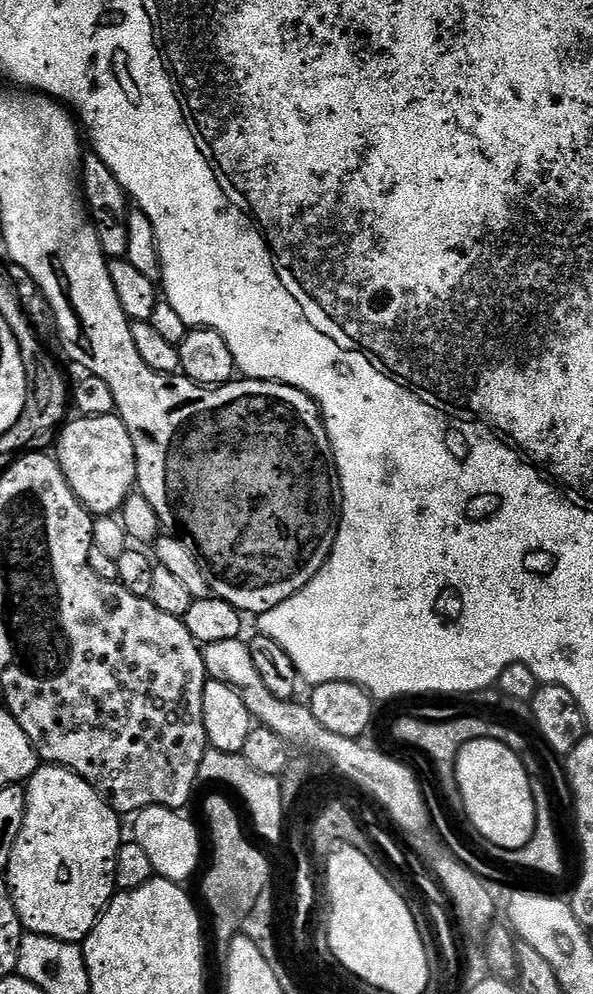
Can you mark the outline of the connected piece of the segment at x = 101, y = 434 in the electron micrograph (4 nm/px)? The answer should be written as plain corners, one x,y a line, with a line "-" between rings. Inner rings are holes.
115,414
75,419
69,419
69,424
61,430
60,441
54,449
55,458
66,482
70,482
74,494
93,517
116,516
137,487
134,442

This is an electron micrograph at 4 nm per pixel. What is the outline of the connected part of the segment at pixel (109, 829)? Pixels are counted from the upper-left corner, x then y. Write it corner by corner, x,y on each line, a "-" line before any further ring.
40,766
26,781
26,795
28,797
26,818
22,822
22,830
18,834
18,842
14,842
14,854
10,854
10,866
6,870
6,879
16,912
20,915
21,925
29,933
37,936
49,936
55,940
67,940
69,942
83,942
90,934
90,930
94,930
97,918
104,913
104,909
108,907
114,893
117,891
116,859
122,843
122,837
120,837
121,817
81,776
74,774
69,768

